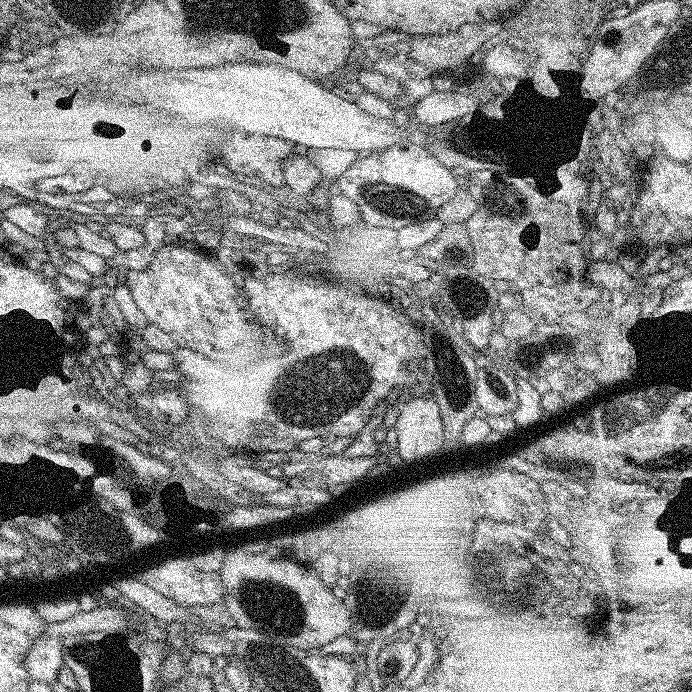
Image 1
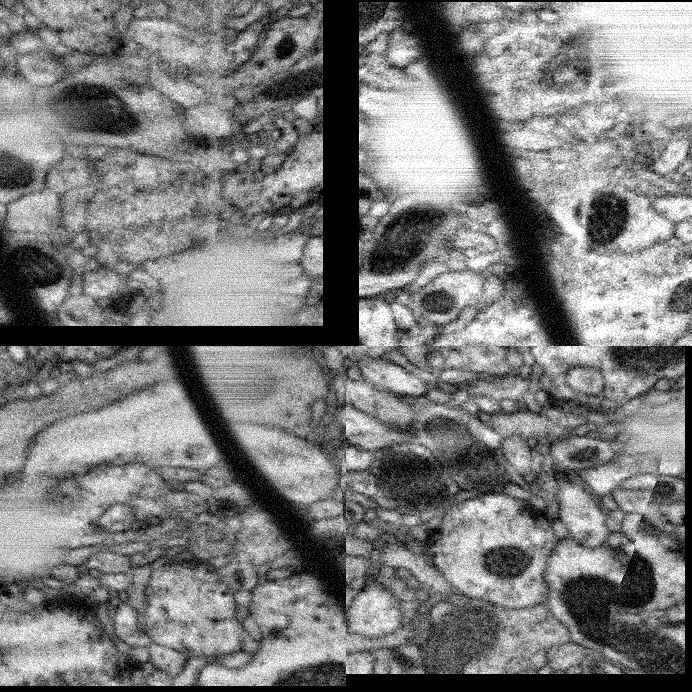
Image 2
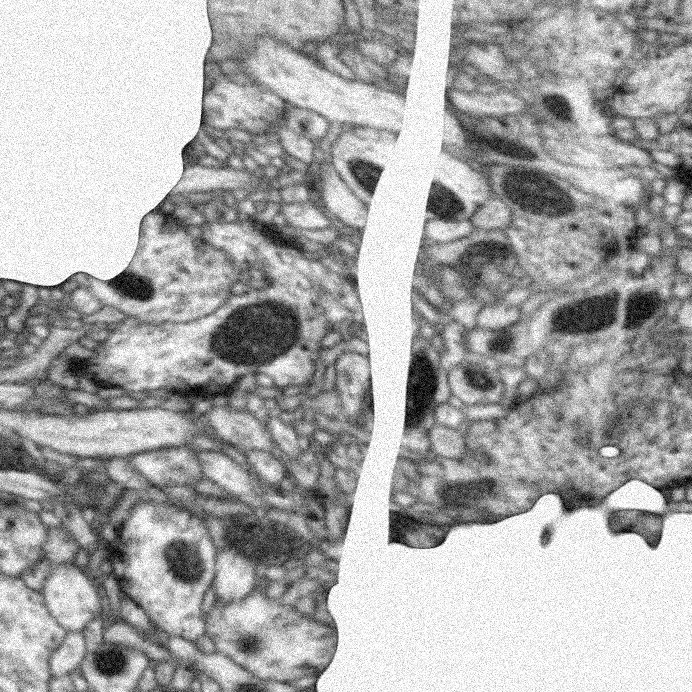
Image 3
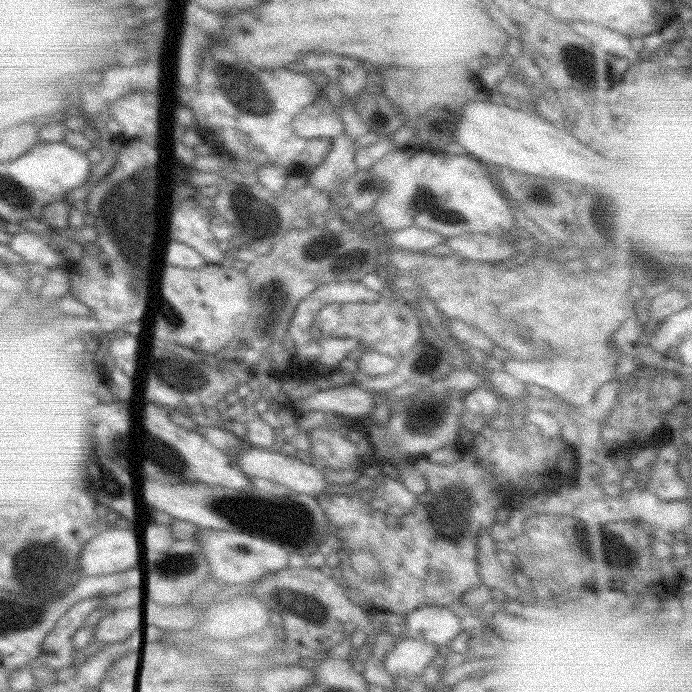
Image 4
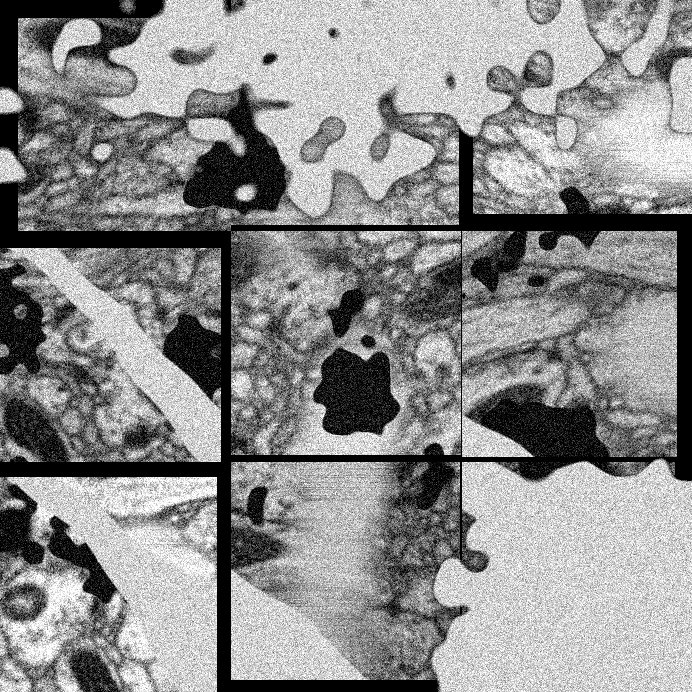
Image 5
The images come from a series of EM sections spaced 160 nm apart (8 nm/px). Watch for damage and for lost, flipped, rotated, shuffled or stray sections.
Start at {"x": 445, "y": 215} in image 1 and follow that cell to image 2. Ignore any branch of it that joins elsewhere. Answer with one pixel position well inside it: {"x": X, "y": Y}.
{"x": 70, "y": 173}

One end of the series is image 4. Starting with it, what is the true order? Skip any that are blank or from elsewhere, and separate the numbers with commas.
4, 5, 3, 1, 2

